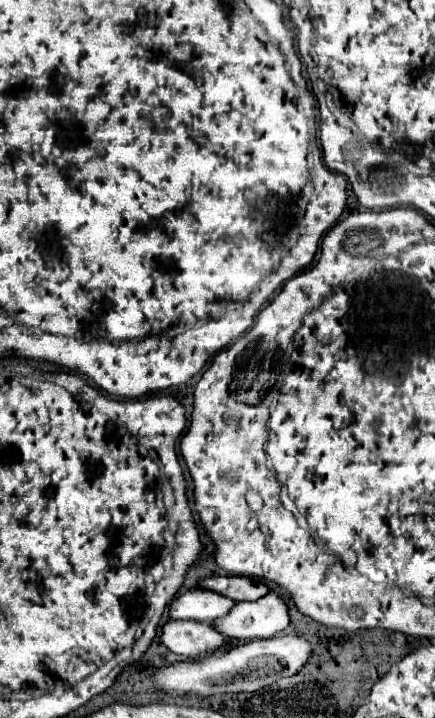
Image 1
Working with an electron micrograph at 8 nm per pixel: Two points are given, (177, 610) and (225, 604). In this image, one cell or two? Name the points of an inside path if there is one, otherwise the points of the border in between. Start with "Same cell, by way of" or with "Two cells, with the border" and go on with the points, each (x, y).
Same cell, by way of (201, 611)

